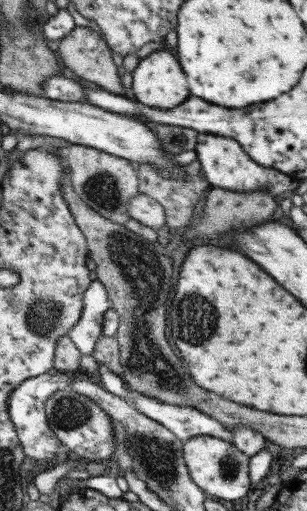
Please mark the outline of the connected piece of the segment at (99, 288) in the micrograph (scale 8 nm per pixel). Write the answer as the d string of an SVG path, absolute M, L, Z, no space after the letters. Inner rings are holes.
M100 279L94 280L85 296L83 318L70 333L83 355L94 356L98 341L105 335L106 313L114 306L106 284Z

